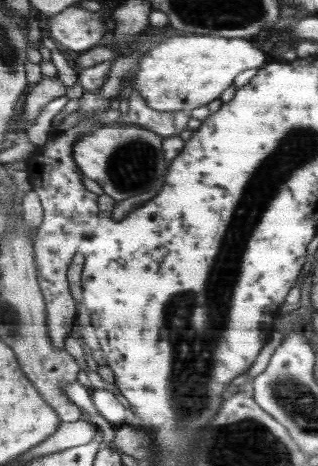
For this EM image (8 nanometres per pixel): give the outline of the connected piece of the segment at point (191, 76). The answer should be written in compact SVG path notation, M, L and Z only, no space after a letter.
M218 35L165 38L140 59L140 71L134 73L130 85L140 87L148 107L156 111L182 111L182 97L184 111L207 105L234 83L238 73L262 67L266 63L264 51L254 47L252 41L224 39Z

